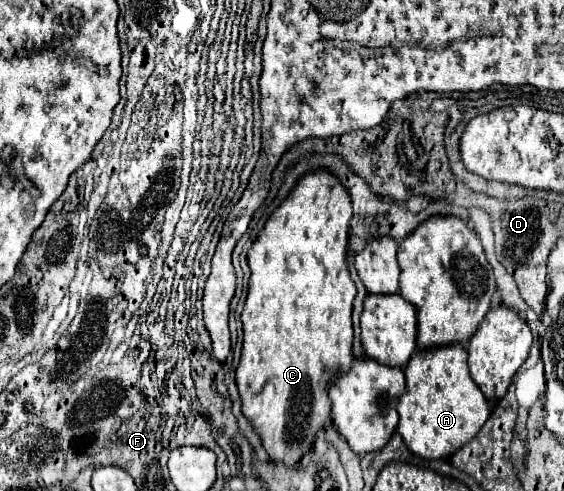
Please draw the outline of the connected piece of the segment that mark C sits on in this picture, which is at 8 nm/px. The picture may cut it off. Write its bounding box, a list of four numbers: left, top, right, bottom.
[235,170,355,468]

